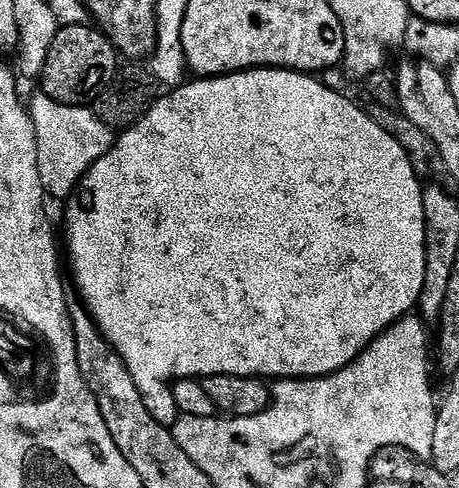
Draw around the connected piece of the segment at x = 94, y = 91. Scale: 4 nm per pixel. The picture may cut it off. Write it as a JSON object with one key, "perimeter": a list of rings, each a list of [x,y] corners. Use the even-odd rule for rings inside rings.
{"perimeter":[[[59,26],[56,37],[48,49],[48,61],[44,61],[44,69],[40,76],[41,94],[70,107],[93,104],[119,74],[118,59],[120,60],[120,55],[114,50],[114,44],[97,26]]]}

